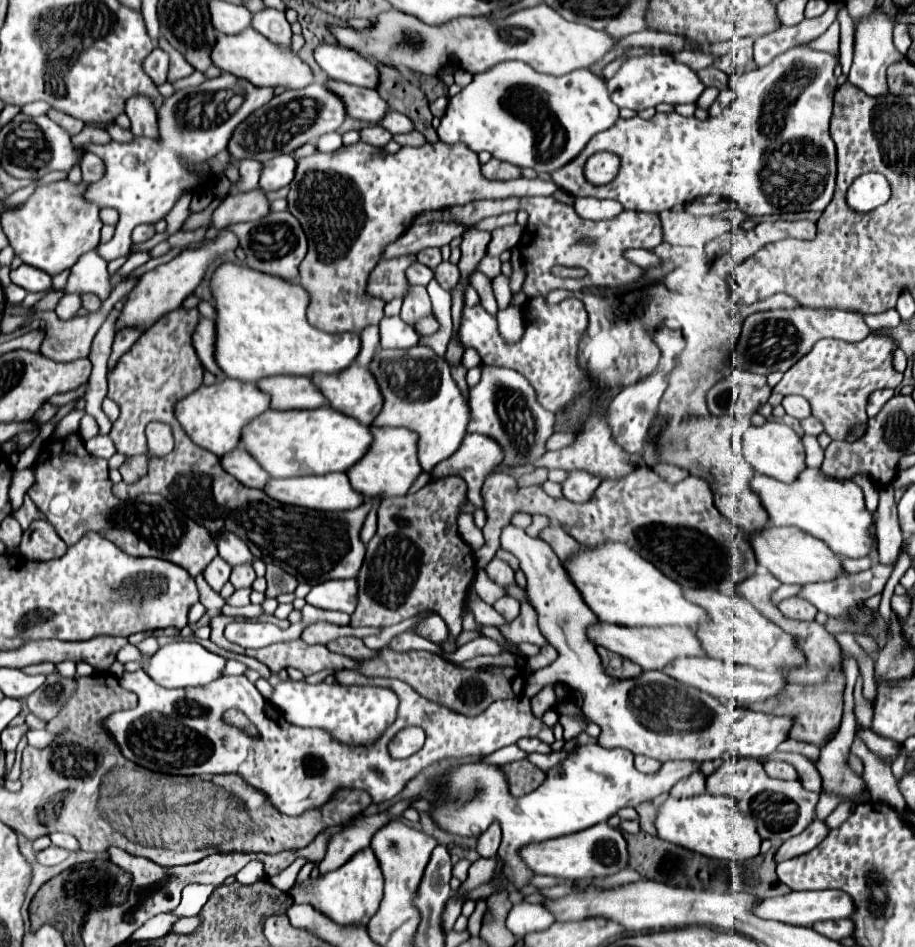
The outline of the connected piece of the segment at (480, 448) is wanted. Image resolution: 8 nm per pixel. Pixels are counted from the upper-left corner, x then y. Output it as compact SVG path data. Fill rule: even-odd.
M465 435L459 449L447 457L445 461L441 461L439 465L435 465L435 469L431 471L431 481L443 479L447 475L459 475L461 479L465 479L473 503L477 509L481 509L481 495L479 489L485 481L485 477L503 461L503 451L499 449L499 445L495 445L495 441L491 441L489 437L483 435Z

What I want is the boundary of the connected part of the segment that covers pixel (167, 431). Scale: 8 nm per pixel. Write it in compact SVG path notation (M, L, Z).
M149 423L147 425L147 451L149 457L163 457L173 449L171 427L163 423Z

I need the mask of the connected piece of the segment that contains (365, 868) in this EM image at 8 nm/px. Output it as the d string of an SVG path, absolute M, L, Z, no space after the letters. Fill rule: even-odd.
M365 847L357 851L343 867L315 881L307 881L307 885L295 885L289 893L295 899L295 903L311 903L317 911L325 913L329 919L341 925L367 925L367 921L379 909L379 901L383 899L383 875L377 865L375 853L369 847Z

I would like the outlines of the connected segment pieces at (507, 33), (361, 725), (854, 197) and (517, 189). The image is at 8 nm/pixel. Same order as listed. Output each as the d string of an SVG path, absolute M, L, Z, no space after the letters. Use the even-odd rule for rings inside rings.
M545 3L511 13L505 19L491 19L489 15L455 17L441 25L425 25L413 15L389 9L379 13L371 29L365 33L351 27L335 27L333 35L339 45L353 49L359 55L369 55L383 65L407 67L421 75L437 75L437 71L447 63L475 75L511 59L523 61L539 73L563 75L575 69L587 69L617 43L613 37L607 37L607 33L599 33L587 25L563 21L563 17L559 17L559 13L549 9Z
M291 679L279 683L269 701L283 711L283 715L289 723L293 723L297 727L323 727L343 743L371 743L371 741L375 741L393 723L395 713L397 713L397 705L399 705L399 699L389 689L383 689L383 687L341 687L337 683L307 685L305 681L291 681Z
M863 173L847 189L847 207L855 213L867 213L889 199L889 183L881 173Z
M363 141L355 143L355 145L349 145L349 147L341 147L337 149L335 153L315 153L315 155L309 155L309 157L303 157L299 163L297 163L297 171L295 171L295 177L289 185L289 213L295 215L307 235L307 241L309 241L309 251L305 255L305 259L301 261L299 265L299 285L309 293L311 301L309 301L309 307L307 307L307 319L311 321L313 327L325 331L325 333L361 333L365 327L369 325L377 325L381 319L383 319L383 307L385 307L385 301L377 299L377 297L371 297L367 293L367 279L371 275L371 271L375 269L375 265L381 261L381 255L383 255L383 249L393 243L397 237L401 237L409 227L411 223L415 221L417 215L425 213L425 211L437 211L437 209L447 209L447 207L455 207L455 205L465 205L469 201L477 201L477 199L505 199L505 197L527 197L527 195L553 195L557 191L557 185L553 181L541 181L541 179L525 179L525 177L519 177L519 179L513 179L513 181L487 181L483 175L481 175L481 165L479 165L479 159L477 159L477 153L471 151L467 145L463 143L455 143L455 145L447 145L447 143L425 143L421 147L401 147L395 155L389 155L385 153L385 149L379 149L379 147L371 147Z

